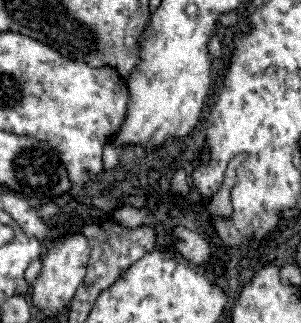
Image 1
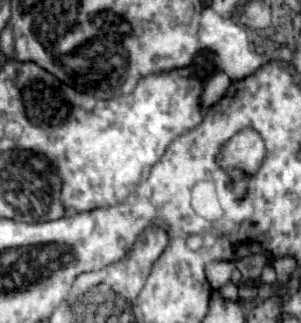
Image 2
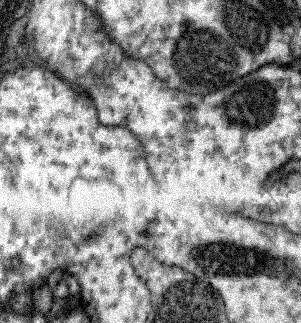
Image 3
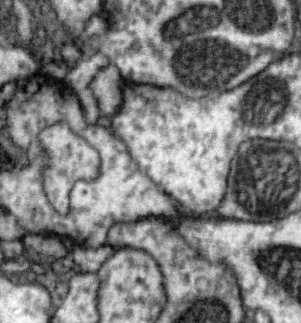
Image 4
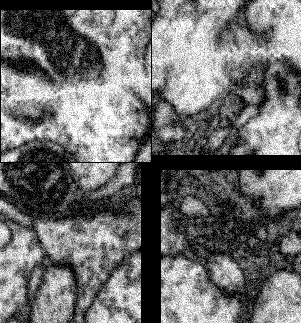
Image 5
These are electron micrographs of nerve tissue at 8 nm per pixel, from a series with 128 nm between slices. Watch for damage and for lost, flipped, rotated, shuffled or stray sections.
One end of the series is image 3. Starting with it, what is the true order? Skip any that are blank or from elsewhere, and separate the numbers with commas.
3, 2, 4, 5, 1

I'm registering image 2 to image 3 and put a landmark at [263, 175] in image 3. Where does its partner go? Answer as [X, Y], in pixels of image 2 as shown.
[42, 174]

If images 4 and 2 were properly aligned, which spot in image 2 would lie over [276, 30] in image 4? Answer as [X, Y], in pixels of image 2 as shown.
[24, 30]

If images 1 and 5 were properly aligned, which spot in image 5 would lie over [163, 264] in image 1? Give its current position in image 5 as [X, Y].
[180, 271]

